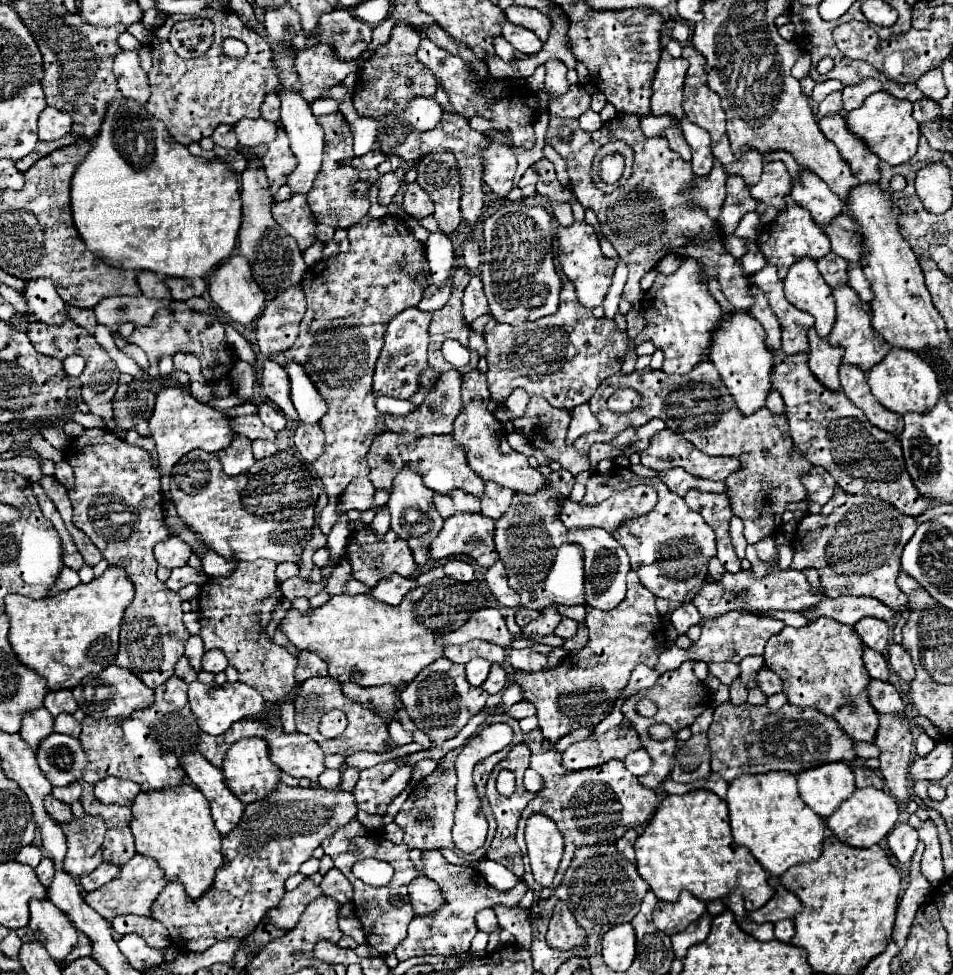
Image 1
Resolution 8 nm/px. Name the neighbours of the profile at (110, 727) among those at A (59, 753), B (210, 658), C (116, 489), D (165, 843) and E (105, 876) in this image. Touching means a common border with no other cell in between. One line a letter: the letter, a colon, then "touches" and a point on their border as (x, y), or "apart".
A: touches (87, 758)
B: apart
C: touches (165, 681)
D: touches (164, 788)
E: apart

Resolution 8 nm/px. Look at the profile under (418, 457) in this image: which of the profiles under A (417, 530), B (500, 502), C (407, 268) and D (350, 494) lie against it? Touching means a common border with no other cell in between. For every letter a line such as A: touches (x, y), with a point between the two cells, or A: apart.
A: touches (416, 473)
B: touches (484, 489)
C: touches (367, 453)
D: touches (371, 482)

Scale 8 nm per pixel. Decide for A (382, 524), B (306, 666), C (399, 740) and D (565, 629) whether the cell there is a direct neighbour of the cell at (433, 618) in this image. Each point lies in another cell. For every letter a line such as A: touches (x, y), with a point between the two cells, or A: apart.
A: apart
B: touches (318, 657)
C: touches (405, 729)
D: apart

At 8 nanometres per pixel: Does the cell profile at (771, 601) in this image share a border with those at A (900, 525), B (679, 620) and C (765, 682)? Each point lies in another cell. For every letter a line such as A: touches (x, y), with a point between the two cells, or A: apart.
A: touches (796, 569)
B: touches (696, 609)
C: apart

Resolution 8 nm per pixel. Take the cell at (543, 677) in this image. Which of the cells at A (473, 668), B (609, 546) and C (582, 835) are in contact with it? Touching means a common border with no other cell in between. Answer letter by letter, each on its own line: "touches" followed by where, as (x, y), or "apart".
A: apart
B: touches (618, 602)
C: touches (541, 732)

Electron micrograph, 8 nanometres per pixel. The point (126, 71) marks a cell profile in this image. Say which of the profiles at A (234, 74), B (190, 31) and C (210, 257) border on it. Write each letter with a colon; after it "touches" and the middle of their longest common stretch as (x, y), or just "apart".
A: touches (149, 90)
B: apart
C: touches (130, 99)

